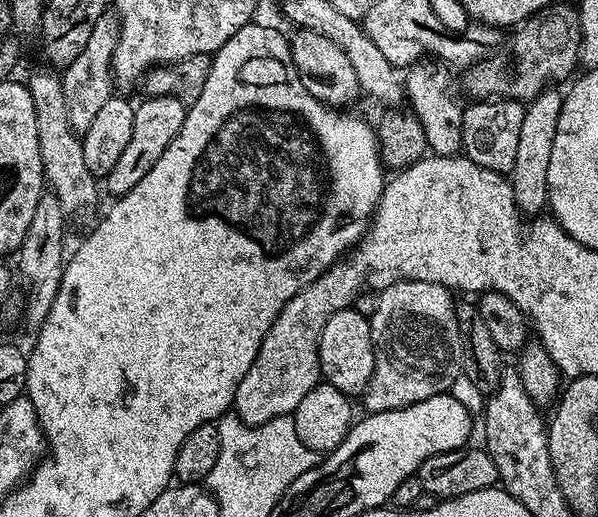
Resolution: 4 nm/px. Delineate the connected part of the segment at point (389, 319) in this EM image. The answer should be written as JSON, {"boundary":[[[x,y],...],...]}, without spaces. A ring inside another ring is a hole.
{"boundary":[[[397,282],[380,291],[377,307],[369,318],[373,337],[375,368],[371,380],[363,391],[365,410],[368,413],[387,412],[427,400],[436,394],[452,391],[455,380],[462,377],[463,348],[461,334],[456,320],[454,295],[439,284],[430,282]]]}

